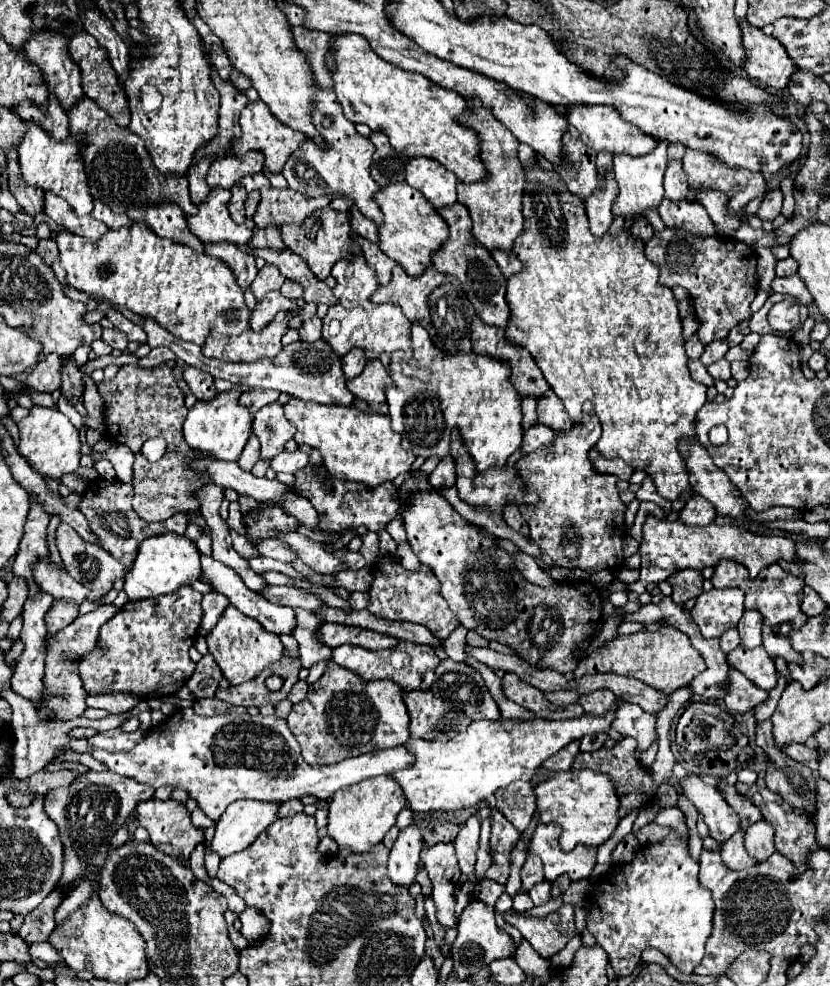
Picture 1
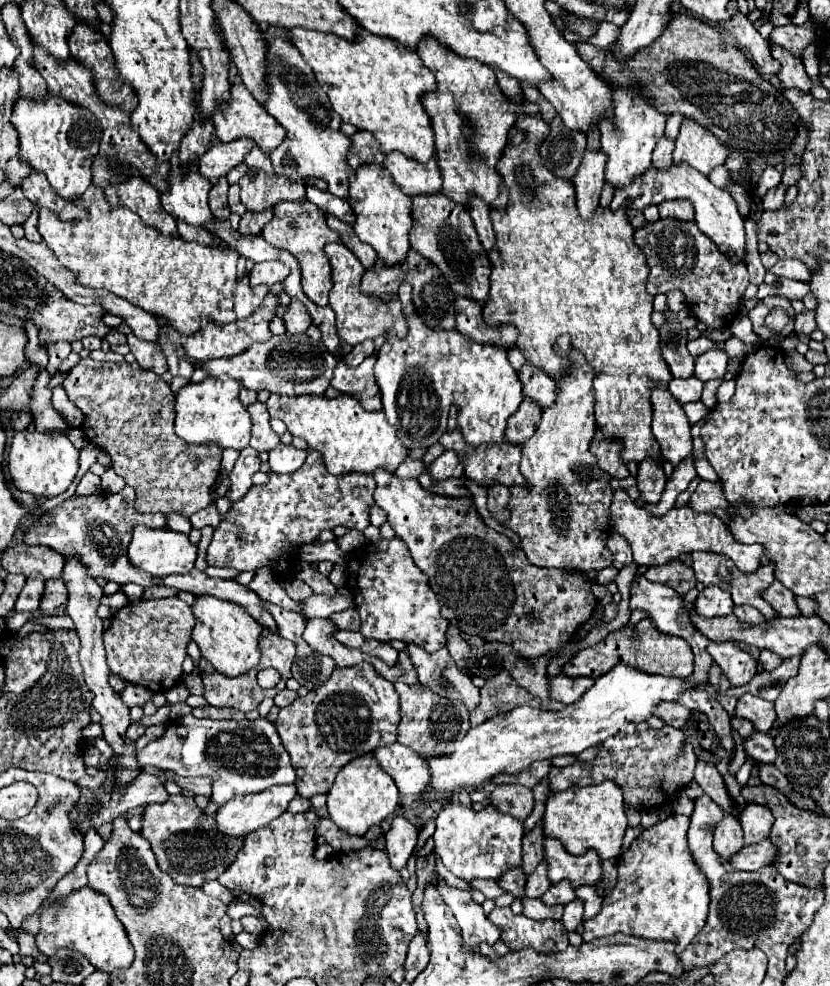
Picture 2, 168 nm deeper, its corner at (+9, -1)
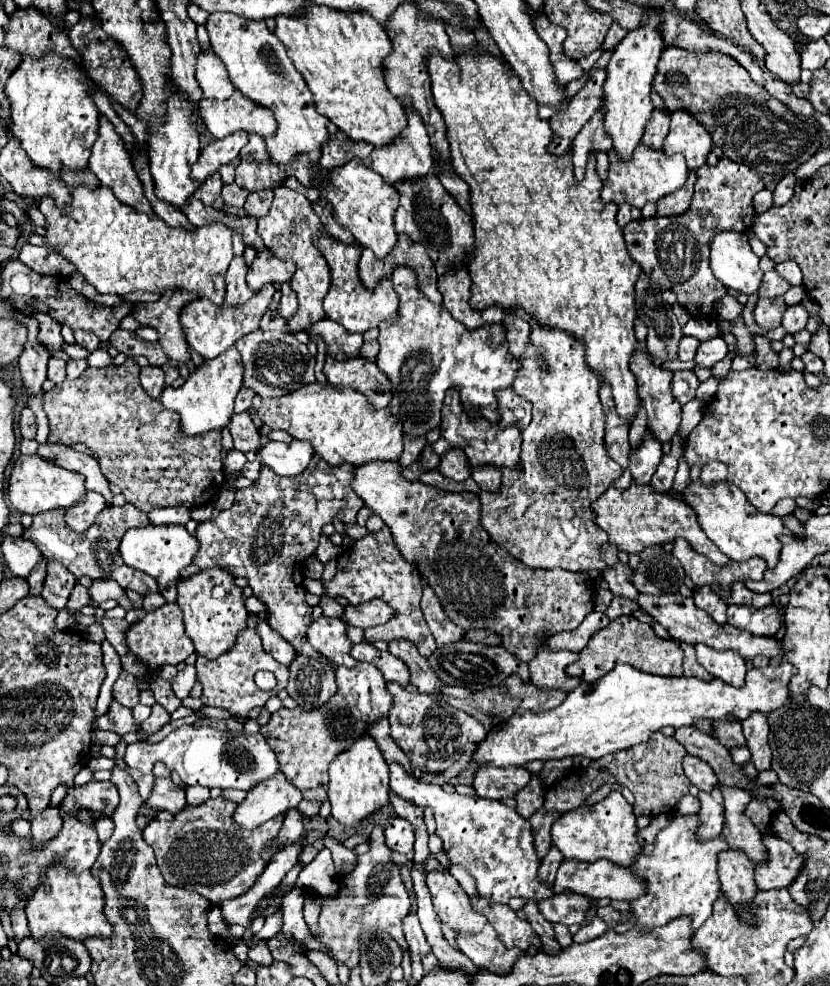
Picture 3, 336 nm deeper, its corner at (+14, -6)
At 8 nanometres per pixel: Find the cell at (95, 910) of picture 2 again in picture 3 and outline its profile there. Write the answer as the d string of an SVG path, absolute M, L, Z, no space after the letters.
M54 863L44 873L42 883L32 893L26 905L26 915L28 915L28 925L34 939L40 939L48 931L60 931L70 939L82 941L82 937L112 935L112 927L106 921L102 909L104 909L104 895L100 889L100 879L96 879L90 873L90 869L82 873L74 873L74 871L68 871L62 863Z

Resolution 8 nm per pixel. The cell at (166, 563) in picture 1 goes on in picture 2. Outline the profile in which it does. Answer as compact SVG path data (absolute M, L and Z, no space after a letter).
M145 526L133 528L133 538L129 544L129 560L133 566L151 574L153 578L165 578L171 574L183 574L193 570L197 548L189 542L185 534L177 534L173 530L151 530Z

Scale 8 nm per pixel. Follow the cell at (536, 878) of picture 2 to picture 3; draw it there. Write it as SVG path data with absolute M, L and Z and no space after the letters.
M552 847L548 851L548 855L542 859L542 865L540 865L540 879L546 881L546 883L554 883L554 877L556 877L556 871L560 867L560 863L564 861L564 855L560 855L560 851L556 847Z

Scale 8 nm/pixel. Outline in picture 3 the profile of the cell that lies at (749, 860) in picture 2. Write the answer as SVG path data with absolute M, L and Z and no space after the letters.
M764 835L764 845L768 847L770 859L768 863L756 865L754 875L760 889L782 889L790 887L792 879L800 873L800 867L804 867L804 855L796 853L790 843L774 837Z

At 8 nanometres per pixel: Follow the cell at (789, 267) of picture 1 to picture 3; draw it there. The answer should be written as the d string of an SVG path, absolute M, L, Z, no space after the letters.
M784 261L776 265L776 271L790 283L790 285L802 285L802 271L794 261Z

